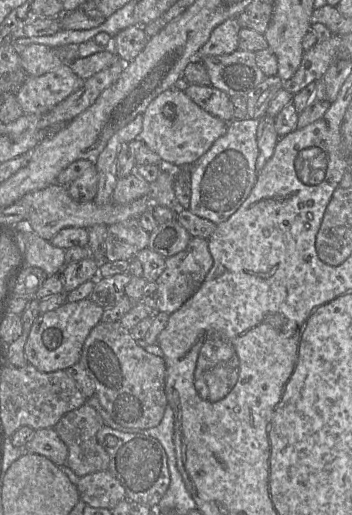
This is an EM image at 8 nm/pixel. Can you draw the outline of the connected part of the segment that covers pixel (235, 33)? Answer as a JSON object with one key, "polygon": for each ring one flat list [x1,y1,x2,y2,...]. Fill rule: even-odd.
{"polygon":[[237,17,227,19,212,31,209,40,201,48,199,57,229,55,235,52,239,46,240,30]]}

